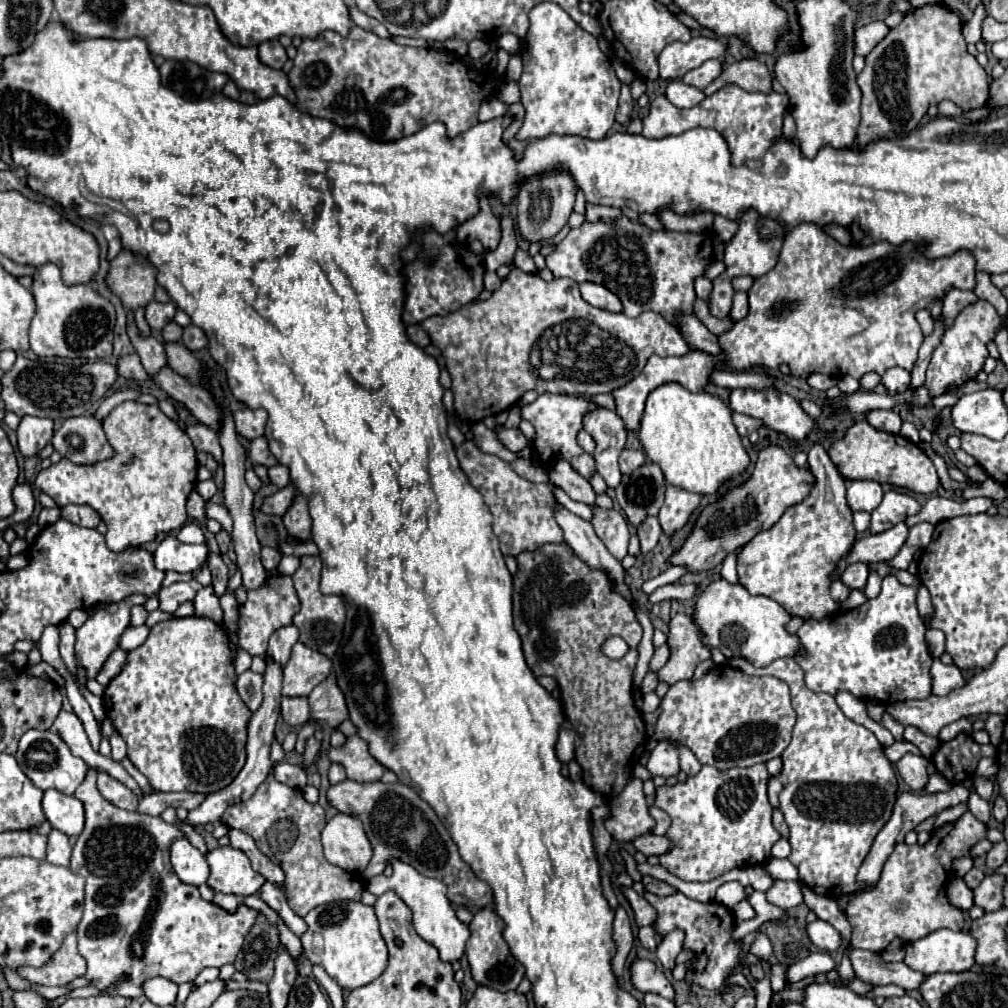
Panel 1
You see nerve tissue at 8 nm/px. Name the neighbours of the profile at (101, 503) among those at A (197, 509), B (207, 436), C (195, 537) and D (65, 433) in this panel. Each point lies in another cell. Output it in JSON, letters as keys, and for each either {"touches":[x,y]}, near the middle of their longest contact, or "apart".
{"A":{"touches":[185,505]},"B":{"touches":[190,439]},"C":{"touches":[181,527]},"D":{"touches":[97,461]}}

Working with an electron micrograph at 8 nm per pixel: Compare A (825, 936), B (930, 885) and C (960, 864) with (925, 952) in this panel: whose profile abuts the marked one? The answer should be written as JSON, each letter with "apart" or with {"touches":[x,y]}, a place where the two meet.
{"A":"apart","B":{"touches":[934,931]},"C":"apart"}

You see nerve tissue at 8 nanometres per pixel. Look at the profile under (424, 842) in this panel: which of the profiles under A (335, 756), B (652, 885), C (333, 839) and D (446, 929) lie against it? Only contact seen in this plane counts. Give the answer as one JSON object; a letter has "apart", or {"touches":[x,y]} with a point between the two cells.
{"A":{"touches":[362,782]},"B":"apart","C":{"touches":[364,833]},"D":{"touches":[426,877]}}

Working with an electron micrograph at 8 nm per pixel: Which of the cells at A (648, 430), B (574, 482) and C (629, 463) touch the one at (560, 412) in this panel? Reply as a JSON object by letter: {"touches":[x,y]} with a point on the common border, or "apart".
{"A":"apart","B":{"touches":[572,465]},"C":"apart"}

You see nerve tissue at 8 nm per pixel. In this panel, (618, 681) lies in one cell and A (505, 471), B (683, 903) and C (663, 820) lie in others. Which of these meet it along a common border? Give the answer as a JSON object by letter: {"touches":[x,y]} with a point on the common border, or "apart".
{"A":{"touches":[538,548]},"B":"apart","C":"apart"}

